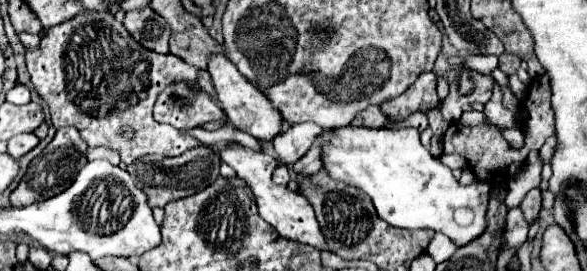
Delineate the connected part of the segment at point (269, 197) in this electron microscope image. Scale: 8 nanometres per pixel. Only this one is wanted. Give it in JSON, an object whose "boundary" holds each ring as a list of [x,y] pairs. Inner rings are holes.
{"boundary":[[[229,142],[227,146],[223,146],[219,156],[225,164],[229,164],[235,170],[237,178],[245,180],[245,184],[251,188],[251,192],[255,196],[259,216],[265,222],[269,222],[281,236],[303,242],[303,244],[311,244],[317,250],[327,250],[327,244],[323,242],[323,234],[319,230],[319,224],[315,222],[315,214],[311,210],[311,204],[299,192],[289,192],[285,186],[277,186],[271,180],[271,172],[277,166],[277,160],[273,156],[269,156],[265,152],[253,152],[245,146],[241,146],[239,142]]]}

